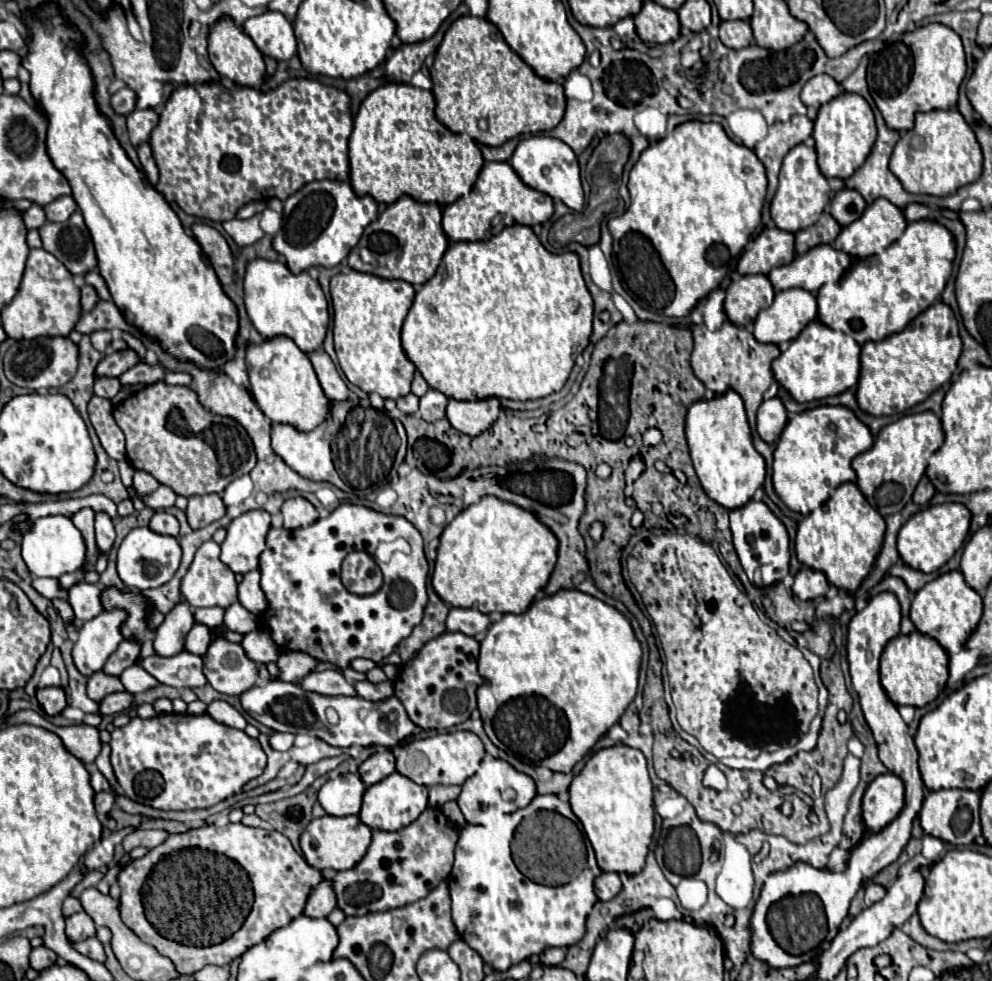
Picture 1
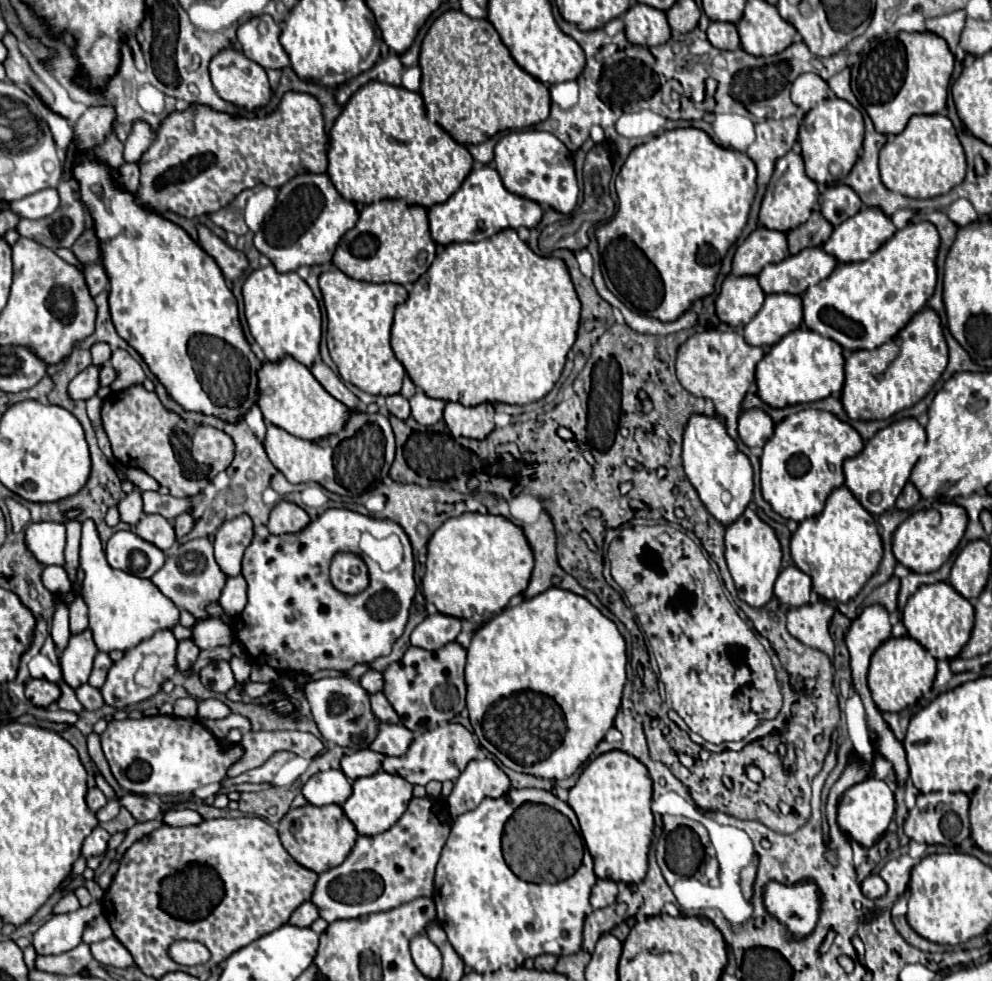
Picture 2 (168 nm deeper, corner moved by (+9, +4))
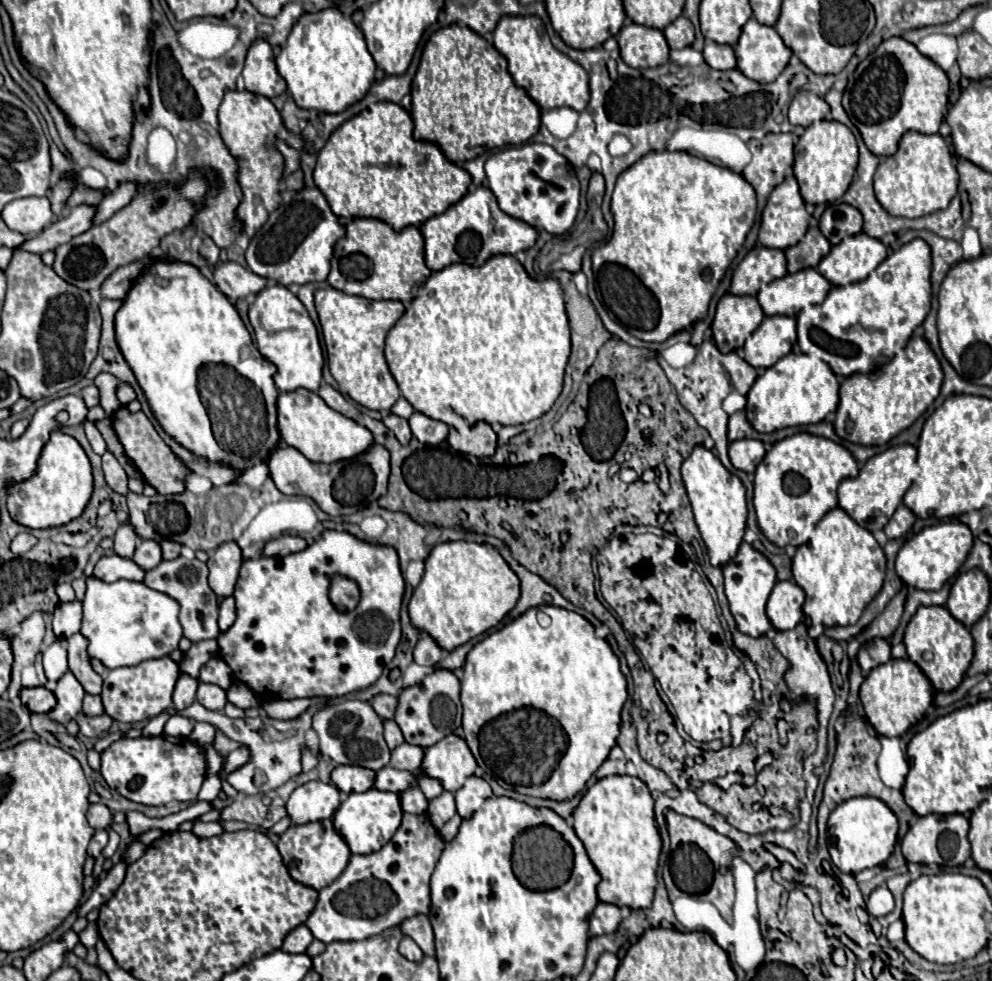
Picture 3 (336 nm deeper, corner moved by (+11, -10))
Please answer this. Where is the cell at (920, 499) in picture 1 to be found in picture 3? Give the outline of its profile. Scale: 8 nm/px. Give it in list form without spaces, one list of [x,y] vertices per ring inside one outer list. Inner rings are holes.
[[[900,505],[896,509],[896,513],[892,515],[892,519],[888,521],[888,525],[884,527],[884,533],[886,533],[888,539],[900,539],[900,537],[904,537],[910,531],[914,521],[916,521],[914,513],[908,507]]]

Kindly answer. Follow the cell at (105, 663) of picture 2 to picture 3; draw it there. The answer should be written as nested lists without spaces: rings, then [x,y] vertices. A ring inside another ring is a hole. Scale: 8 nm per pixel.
[[[86,695],[86,697],[84,697],[84,705],[82,705],[82,713],[88,715],[88,717],[102,715],[102,713],[104,713],[104,707],[102,707],[100,697],[98,697],[98,695]]]

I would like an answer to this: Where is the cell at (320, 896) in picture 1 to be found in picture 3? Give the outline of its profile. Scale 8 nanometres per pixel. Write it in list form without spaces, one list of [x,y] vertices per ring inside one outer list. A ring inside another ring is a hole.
[[[300,925],[300,927],[296,927],[294,931],[290,931],[286,935],[282,949],[286,953],[306,953],[306,949],[312,941],[314,941],[314,937],[312,937],[310,929],[306,925]]]

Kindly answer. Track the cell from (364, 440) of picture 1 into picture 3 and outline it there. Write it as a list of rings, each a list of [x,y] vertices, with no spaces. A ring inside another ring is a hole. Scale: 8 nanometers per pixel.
[[[282,443],[268,459],[268,469],[270,469],[270,477],[274,479],[276,487],[284,495],[310,497],[328,515],[352,515],[364,509],[370,501],[376,501],[387,493],[390,455],[386,447],[376,443],[370,451],[350,461],[338,461],[332,465],[324,465],[324,463],[308,461],[300,451]]]

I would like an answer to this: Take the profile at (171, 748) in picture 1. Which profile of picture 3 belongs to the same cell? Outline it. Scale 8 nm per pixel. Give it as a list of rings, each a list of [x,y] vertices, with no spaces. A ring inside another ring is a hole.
[[[188,737],[118,739],[102,753],[102,777],[110,789],[136,803],[168,805],[170,801],[194,801],[206,777],[206,757],[204,749]]]

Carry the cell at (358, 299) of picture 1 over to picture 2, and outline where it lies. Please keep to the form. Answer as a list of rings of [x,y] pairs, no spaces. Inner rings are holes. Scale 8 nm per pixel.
[[[326,271],[320,275],[322,299],[328,315],[328,349],[346,383],[370,395],[394,395],[402,387],[406,375],[402,363],[394,357],[390,347],[390,327],[394,309],[408,293],[396,283],[368,283],[348,277],[342,271]]]

